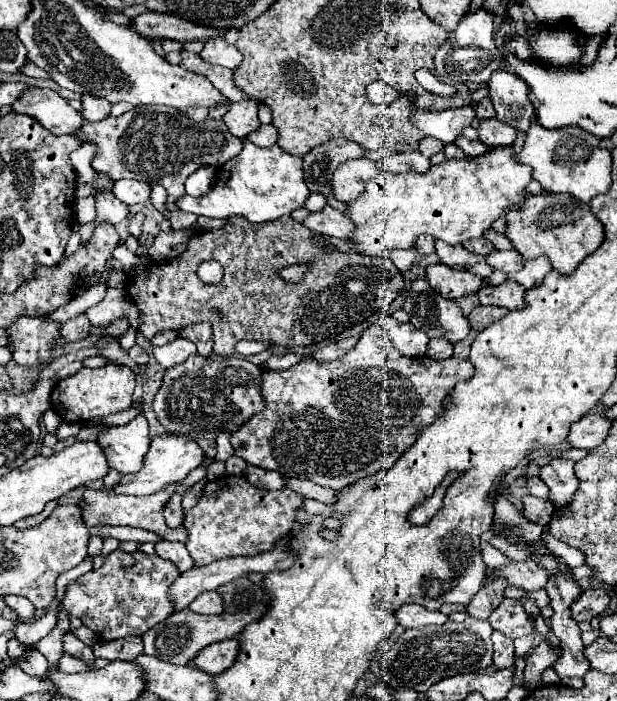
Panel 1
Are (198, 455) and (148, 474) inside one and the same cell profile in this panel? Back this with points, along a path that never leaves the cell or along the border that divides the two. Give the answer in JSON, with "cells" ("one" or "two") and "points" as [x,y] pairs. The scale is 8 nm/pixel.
{"cells":"one","points":[[190,460]]}

